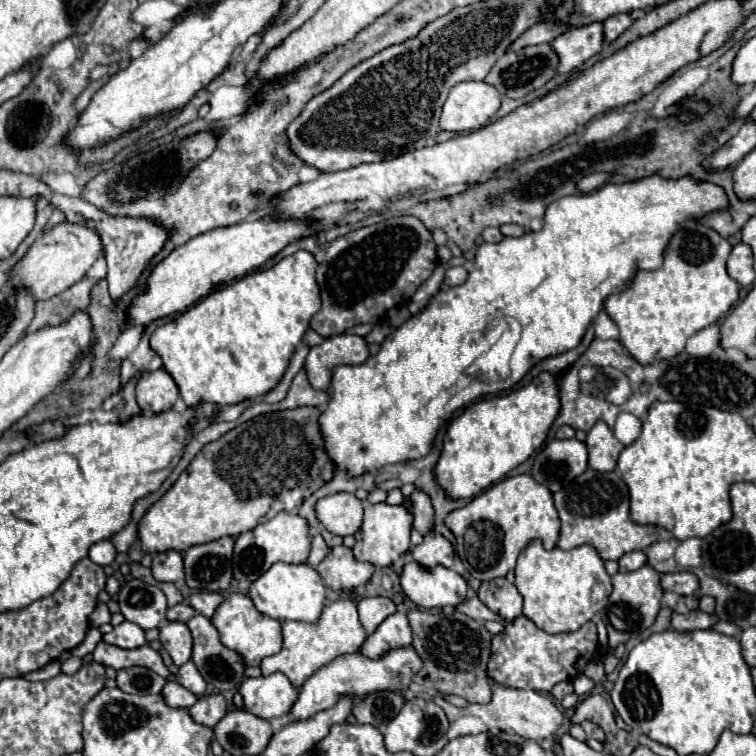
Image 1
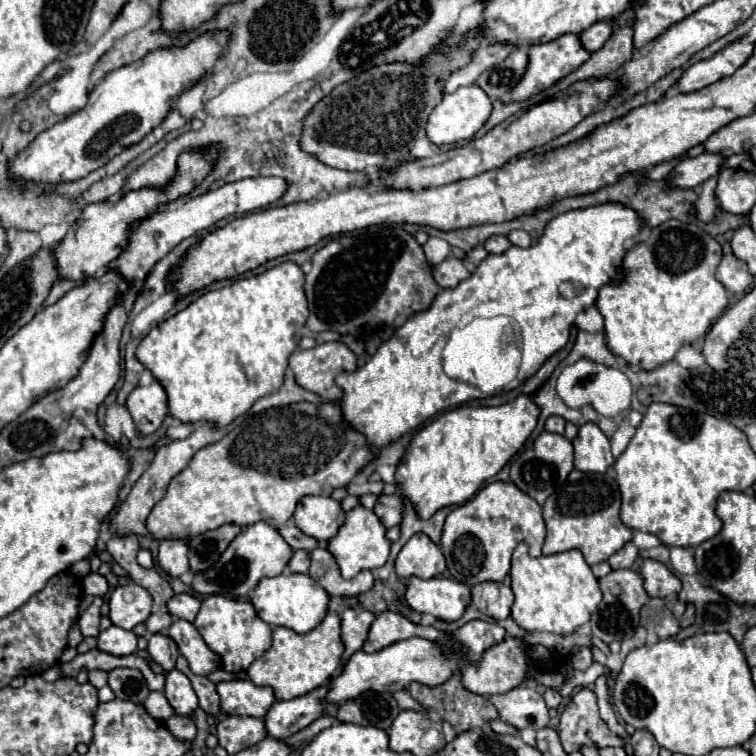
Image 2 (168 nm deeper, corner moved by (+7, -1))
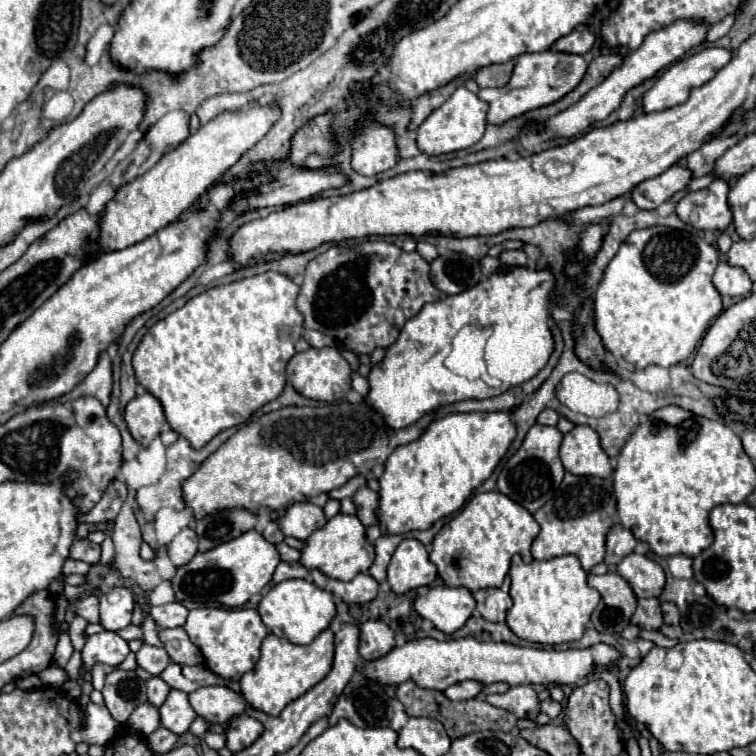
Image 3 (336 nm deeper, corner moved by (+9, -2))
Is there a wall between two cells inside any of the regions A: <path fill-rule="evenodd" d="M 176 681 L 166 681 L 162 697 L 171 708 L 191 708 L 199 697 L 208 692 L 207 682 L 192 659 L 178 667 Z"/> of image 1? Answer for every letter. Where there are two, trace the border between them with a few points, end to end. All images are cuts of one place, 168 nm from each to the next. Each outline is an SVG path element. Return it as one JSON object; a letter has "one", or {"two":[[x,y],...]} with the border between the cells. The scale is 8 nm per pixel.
{"A":{"two":[[176,681],[188,688],[199,696]]}}

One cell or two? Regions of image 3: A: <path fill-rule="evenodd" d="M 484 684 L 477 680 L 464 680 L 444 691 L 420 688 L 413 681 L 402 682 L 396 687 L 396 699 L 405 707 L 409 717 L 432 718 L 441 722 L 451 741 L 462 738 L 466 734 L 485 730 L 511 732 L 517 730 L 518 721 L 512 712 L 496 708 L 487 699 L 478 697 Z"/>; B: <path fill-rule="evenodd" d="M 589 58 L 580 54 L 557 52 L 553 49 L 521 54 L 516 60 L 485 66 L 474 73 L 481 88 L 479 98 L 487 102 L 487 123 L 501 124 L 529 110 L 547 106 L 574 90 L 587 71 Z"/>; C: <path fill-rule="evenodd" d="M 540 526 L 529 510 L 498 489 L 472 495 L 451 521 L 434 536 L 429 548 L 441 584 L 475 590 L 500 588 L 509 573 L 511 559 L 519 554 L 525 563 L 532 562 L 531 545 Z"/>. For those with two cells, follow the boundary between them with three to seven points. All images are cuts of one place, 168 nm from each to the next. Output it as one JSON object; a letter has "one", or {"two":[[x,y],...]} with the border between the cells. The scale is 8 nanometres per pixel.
{"A":{"two":[[444,691],[448,697],[454,700],[478,697]]},"B":{"two":[[515,60],[510,77],[503,85],[481,89]]},"C":"one"}

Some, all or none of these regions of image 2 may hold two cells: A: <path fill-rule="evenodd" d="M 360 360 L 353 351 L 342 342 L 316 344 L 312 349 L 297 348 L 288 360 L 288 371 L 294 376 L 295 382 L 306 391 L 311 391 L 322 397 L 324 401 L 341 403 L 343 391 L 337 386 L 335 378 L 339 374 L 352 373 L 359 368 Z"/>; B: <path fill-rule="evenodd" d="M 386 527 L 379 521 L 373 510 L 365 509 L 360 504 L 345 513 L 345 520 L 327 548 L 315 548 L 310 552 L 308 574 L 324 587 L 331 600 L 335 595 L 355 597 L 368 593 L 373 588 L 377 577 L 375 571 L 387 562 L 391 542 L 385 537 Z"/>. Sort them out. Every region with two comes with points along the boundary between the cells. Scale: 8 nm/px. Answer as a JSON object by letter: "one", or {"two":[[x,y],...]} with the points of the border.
{"A":"one","B":{"two":[[327,548],[344,578],[351,578],[360,570],[374,571]]}}

